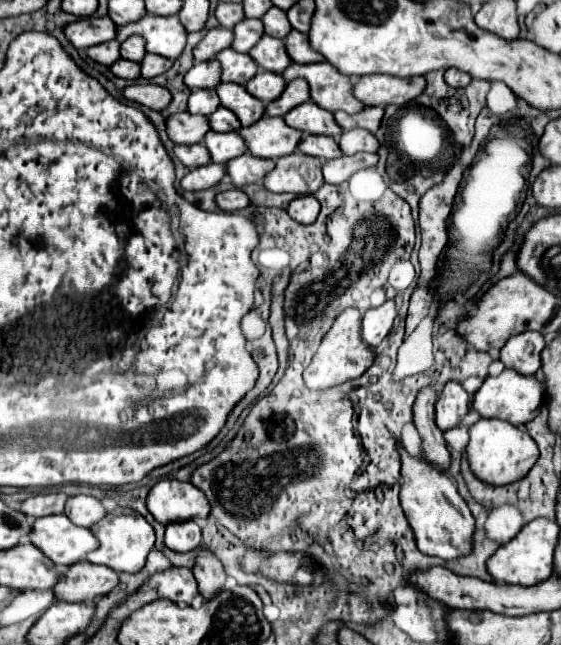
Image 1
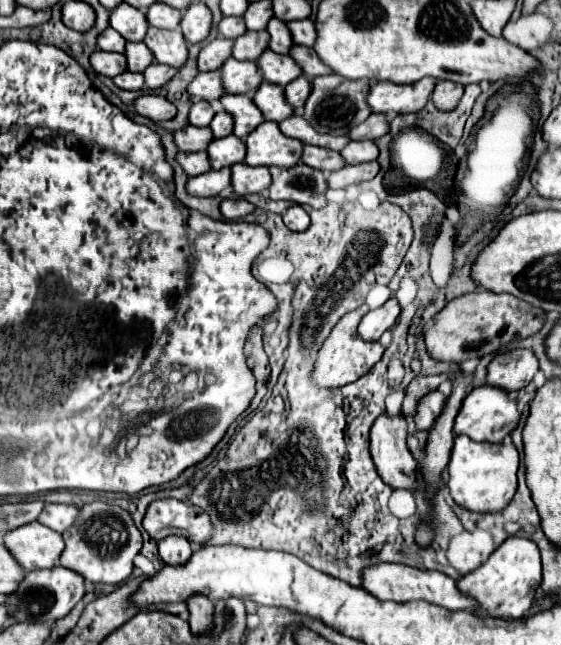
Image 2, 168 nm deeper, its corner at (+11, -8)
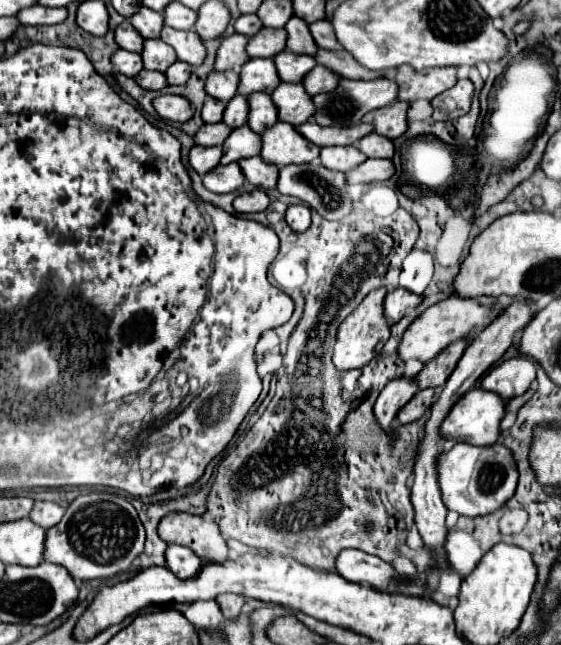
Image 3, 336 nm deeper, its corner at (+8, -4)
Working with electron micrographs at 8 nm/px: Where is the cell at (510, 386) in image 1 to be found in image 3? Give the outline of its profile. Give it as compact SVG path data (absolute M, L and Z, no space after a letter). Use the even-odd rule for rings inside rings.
M473 388L465 396L461 396L459 402L451 408L449 416L441 424L441 434L447 440L455 442L469 442L473 446L491 446L501 436L499 420L503 420L503 416L505 416L505 400L499 394L483 388Z

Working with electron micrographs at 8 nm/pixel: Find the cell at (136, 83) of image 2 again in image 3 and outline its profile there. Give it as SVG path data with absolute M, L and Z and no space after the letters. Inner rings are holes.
M141 70L137 76L133 76L133 80L145 88L145 90L161 90L167 86L165 74L163 72L149 72L149 70Z

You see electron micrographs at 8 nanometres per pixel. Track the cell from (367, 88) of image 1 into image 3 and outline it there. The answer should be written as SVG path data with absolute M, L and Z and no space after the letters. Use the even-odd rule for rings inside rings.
M399 66L395 82L399 86L397 100L415 102L419 98L433 100L437 94L449 90L457 82L457 68L435 68L427 72L415 72L411 66Z

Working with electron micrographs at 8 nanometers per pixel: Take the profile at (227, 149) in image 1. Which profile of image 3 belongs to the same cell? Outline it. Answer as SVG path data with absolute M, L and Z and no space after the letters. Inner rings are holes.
M249 126L235 128L227 140L223 142L223 158L221 164L231 164L241 158L257 156L261 150L261 136L255 134Z

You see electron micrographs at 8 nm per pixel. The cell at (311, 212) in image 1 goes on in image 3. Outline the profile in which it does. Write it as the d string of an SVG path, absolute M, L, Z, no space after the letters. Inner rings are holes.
M299 204L299 206L289 206L287 208L287 224L295 230L295 232L305 232L311 226L311 214L309 208Z

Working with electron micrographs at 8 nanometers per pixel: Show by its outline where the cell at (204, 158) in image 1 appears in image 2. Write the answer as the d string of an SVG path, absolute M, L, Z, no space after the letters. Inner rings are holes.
M178 152L178 162L188 176L200 176L210 170L210 158L206 152Z

